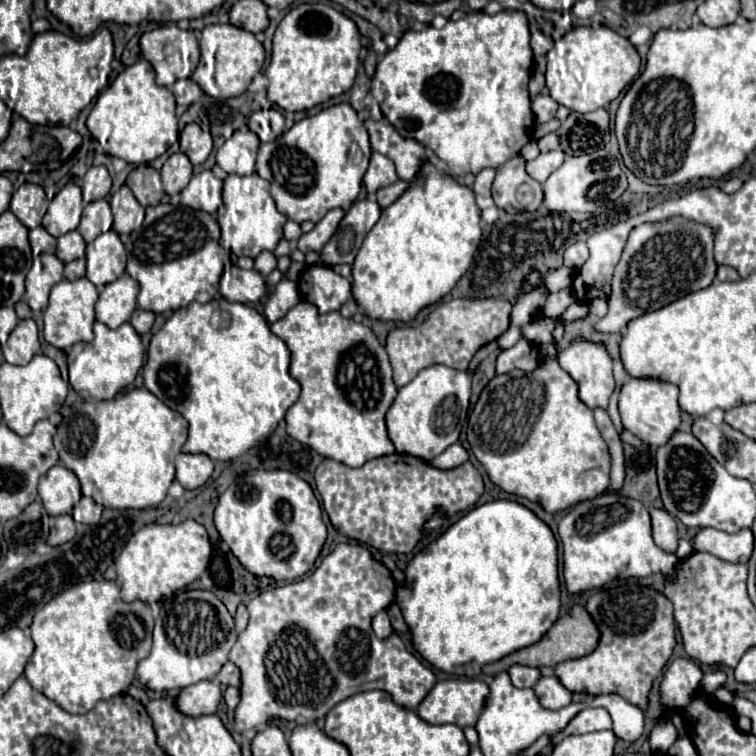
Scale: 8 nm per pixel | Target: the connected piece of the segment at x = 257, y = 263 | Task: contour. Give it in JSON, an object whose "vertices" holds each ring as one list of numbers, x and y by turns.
{"vertices":[[262,252,262,254,254,260,254,270,260,272,262,276,268,276,274,268,276,268,276,256,274,256,272,252]]}

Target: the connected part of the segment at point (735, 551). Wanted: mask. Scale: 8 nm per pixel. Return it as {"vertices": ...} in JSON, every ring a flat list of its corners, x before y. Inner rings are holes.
{"vertices":[[702,528,692,538,692,546,698,552,710,552,712,556,718,556,720,560,746,564,752,554,754,536,752,530,740,530,736,534,728,534,716,528]]}

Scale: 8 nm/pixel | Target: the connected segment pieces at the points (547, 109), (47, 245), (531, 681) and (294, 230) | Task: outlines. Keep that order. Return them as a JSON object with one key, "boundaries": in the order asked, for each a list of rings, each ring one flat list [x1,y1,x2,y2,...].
{"boundaries":[[[538,94,532,102,532,112,534,112,536,124,544,124,544,122,552,120,556,110,558,110,558,102,552,100,548,94]],[[38,226,38,228,30,230,30,246,33,257,40,256,42,252,54,254,56,252,56,238,50,236,42,226]],[[512,666,508,670,508,674,510,674,512,684,516,688,532,688,540,678,540,670,538,668,530,668,530,666]],[[288,220,286,226,284,226,284,238,290,240,290,242,296,242,300,236,302,236,300,224,294,222,294,220]]]}

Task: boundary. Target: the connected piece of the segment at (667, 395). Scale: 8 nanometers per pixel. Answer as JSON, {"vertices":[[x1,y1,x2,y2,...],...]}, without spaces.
{"vertices":[[630,378,620,392,620,414,622,424,626,430,630,430,634,436,638,436,648,446,662,446,670,442,670,436,678,430,682,418,680,418,680,406,678,406,678,388,668,382,660,380,638,380]]}

